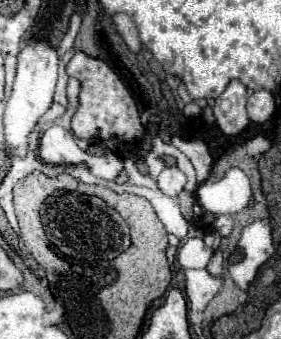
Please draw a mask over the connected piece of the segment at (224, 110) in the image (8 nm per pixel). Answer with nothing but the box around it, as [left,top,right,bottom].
[214,80,250,136]

